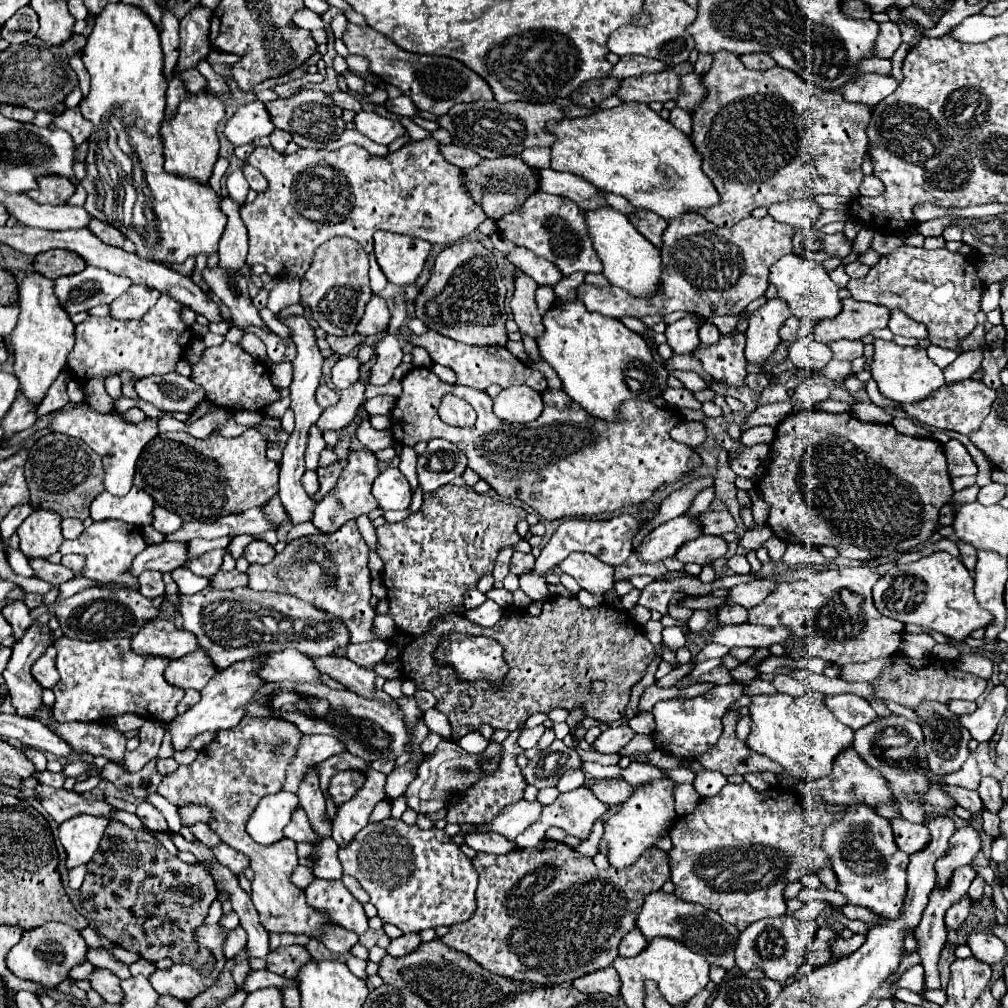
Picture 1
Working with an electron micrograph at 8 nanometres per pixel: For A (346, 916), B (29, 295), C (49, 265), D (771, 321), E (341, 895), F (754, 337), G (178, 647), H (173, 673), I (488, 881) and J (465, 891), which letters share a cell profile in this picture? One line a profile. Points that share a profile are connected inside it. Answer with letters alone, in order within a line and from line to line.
A E
B
C
D F
G
H
I
J

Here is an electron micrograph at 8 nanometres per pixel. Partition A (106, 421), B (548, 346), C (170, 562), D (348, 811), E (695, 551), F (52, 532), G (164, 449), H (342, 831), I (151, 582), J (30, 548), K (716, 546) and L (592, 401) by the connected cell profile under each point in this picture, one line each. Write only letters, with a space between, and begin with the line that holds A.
A
B L
C
D H
E K
F J
G
I

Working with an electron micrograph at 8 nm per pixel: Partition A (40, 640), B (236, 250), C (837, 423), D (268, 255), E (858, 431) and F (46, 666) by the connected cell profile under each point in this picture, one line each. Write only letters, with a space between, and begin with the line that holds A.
A
B
C E
D
F

